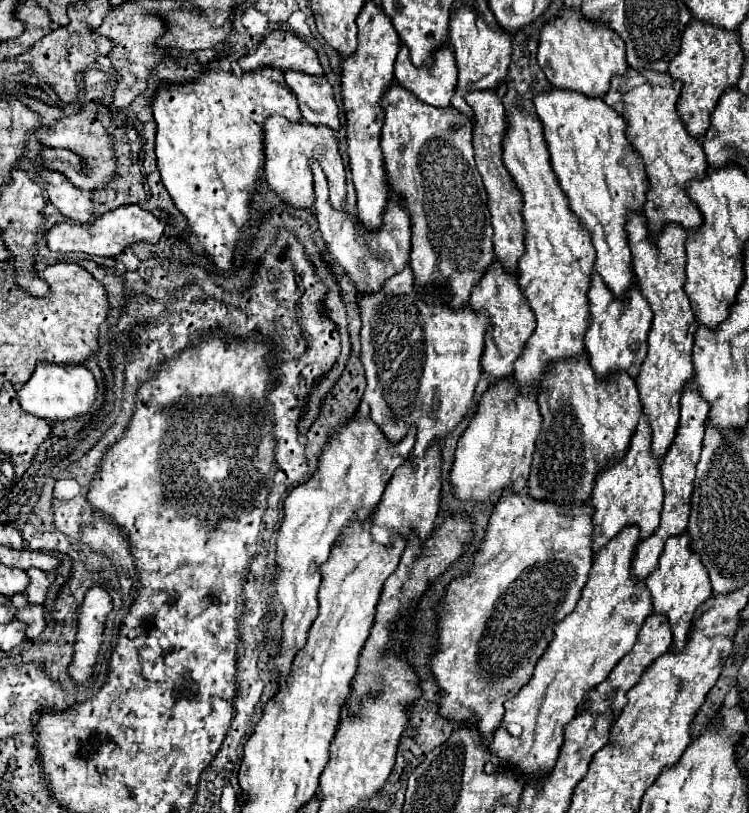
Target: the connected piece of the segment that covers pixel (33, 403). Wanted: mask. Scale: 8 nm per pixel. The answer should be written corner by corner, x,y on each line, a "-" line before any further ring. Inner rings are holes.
38,362
32,378
16,392
16,400
28,414
44,418
46,422
70,420
90,410
96,400
96,380
84,366
58,366
52,362

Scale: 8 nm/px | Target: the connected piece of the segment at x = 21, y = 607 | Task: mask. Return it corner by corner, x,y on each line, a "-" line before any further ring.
16,594
10,600
12,600
14,608
16,608
16,620
26,624
26,636
28,638
38,638
46,628
42,606
40,604
30,604
24,598
24,594

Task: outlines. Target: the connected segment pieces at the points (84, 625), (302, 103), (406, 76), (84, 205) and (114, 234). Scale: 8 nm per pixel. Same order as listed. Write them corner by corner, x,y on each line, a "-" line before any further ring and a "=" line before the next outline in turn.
92,586
86,592
86,598
80,610
74,662
70,664
70,676
76,682
86,682
90,678
90,672
102,642
104,620
110,610
112,610
112,598
108,596
108,592
102,586
=
286,70
284,78
298,100
298,108
306,122
324,124
332,130
340,128
334,92
324,76
314,78
312,74
298,74
298,70
=
446,44
438,54
434,54
434,66
430,66
430,70
418,70
418,66
412,66
406,46
400,46
394,62
394,78
422,102
438,108
450,106
454,86
458,84
454,52
=
42,168
40,172
48,202
54,204
60,214
64,214
66,218
72,218
76,222
88,222
94,210
94,204
90,200
88,192
78,190
76,186
72,186
68,182
68,178
60,172
52,172
=
134,204
134,206
120,206
116,210
104,212
100,218
88,224
68,224
68,222
54,224
46,232
46,244
52,252
84,252
84,254
114,258
134,242
156,244
162,232
164,232
164,224
154,214

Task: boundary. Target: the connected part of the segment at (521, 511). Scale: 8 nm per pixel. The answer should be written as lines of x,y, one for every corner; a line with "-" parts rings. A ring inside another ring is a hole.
506,490
506,494
500,496
490,516
486,538
468,574
450,584
448,594
438,606
440,648
430,660
430,670
444,694
440,700
440,714
444,718
460,724
476,718
476,726
484,738
494,734
504,716
504,702
518,694
518,690
532,678
536,662
552,640
554,624
566,618
580,598
580,590
592,568
592,530
590,504
570,506
570,512
564,514
562,506
554,502
530,498
528,490

